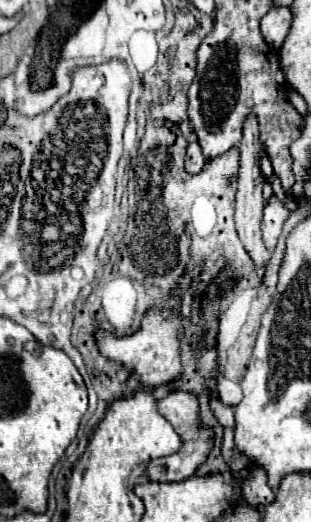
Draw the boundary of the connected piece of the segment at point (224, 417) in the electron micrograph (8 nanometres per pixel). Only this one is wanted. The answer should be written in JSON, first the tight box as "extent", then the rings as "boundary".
{"extent":[210,398,235,428],"boundary":[[[215,398],[210,399],[210,407],[215,417],[224,428],[235,428],[234,408],[224,405]]]}

